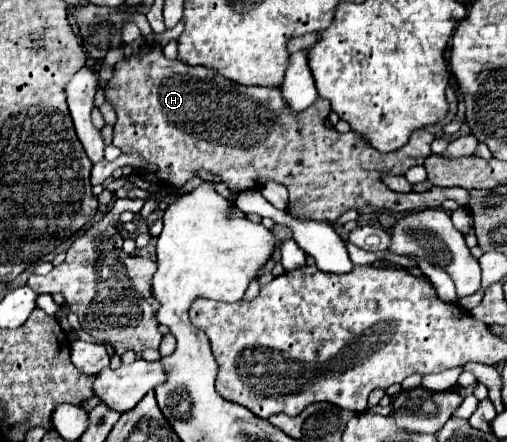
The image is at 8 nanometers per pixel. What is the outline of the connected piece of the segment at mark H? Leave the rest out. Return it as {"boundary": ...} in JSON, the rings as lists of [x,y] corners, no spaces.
{"boundary":[[[152,49],[148,53],[142,53],[138,57],[130,57],[130,59],[122,59],[116,63],[114,67],[114,75],[112,79],[108,81],[106,85],[106,99],[114,105],[116,109],[116,115],[118,115],[118,121],[114,125],[114,145],[122,151],[122,153],[138,153],[146,163],[150,165],[156,165],[158,171],[154,171],[154,175],[166,183],[166,185],[174,185],[174,187],[184,187],[190,179],[198,177],[200,171],[208,171],[216,177],[220,177],[220,181],[230,189],[232,197],[236,197],[238,193],[246,191],[246,189],[260,189],[266,181],[276,181],[276,183],[282,183],[288,193],[290,193],[290,199],[288,199],[288,213],[294,217],[294,219],[314,219],[314,221],[324,221],[324,223],[336,223],[338,217],[356,207],[360,213],[376,213],[376,211],[392,211],[392,213],[406,213],[410,211],[412,207],[440,207],[442,203],[430,203],[434,201],[432,197],[404,197],[404,193],[394,193],[390,191],[382,181],[380,181],[380,175],[384,171],[390,171],[394,175],[404,175],[410,167],[414,165],[422,165],[424,159],[430,155],[430,143],[434,141],[434,135],[428,133],[426,129],[416,129],[412,135],[410,135],[410,141],[398,149],[398,151],[392,151],[392,153],[380,153],[378,149],[374,149],[362,135],[349,131],[347,133],[338,133],[334,127],[326,125],[326,119],[328,119],[328,113],[330,113],[330,103],[322,97],[318,97],[318,101],[314,103],[314,107],[308,107],[308,111],[302,111],[302,113],[290,113],[290,109],[286,107],[286,103],[282,101],[282,95],[280,95],[280,89],[274,87],[274,89],[268,89],[268,87],[246,87],[246,85],[240,85],[240,83],[234,83],[230,79],[224,79],[220,77],[216,71],[212,69],[206,69],[206,67],[192,67],[192,65],[186,65],[182,61],[170,61],[162,55],[160,49]]]}

